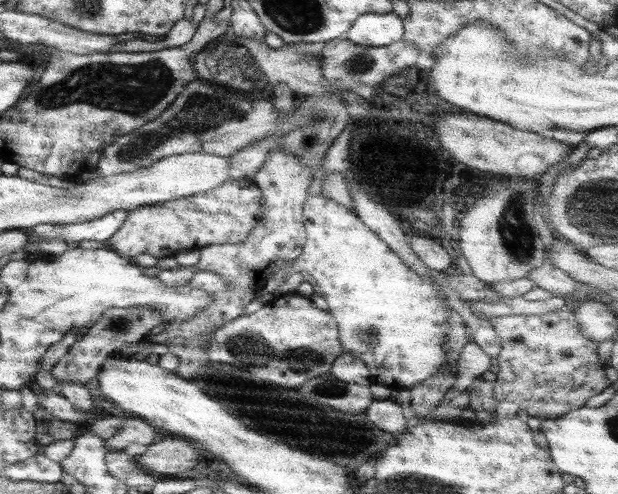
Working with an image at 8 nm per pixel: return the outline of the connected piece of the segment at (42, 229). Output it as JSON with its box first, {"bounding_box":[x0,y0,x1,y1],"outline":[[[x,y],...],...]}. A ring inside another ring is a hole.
{"bounding_box":[28,210,128,243],"outline":[[[115,210],[105,213],[101,217],[77,222],[76,224],[51,225],[43,223],[29,228],[28,233],[39,235],[39,239],[49,241],[54,237],[60,237],[65,243],[79,241],[103,241],[106,242],[108,237],[119,229],[122,221],[126,218],[128,212],[125,210]]]}

